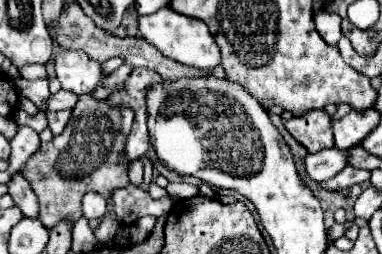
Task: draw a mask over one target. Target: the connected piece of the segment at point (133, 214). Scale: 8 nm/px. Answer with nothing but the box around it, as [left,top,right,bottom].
[112,183,174,225]

